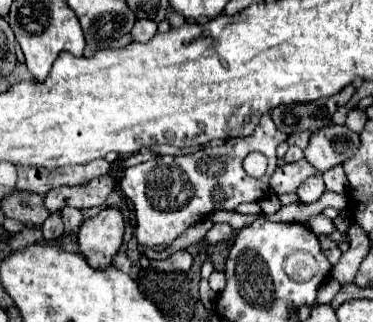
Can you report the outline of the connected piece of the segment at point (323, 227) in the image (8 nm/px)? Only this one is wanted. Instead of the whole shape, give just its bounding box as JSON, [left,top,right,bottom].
[310,215,336,233]

